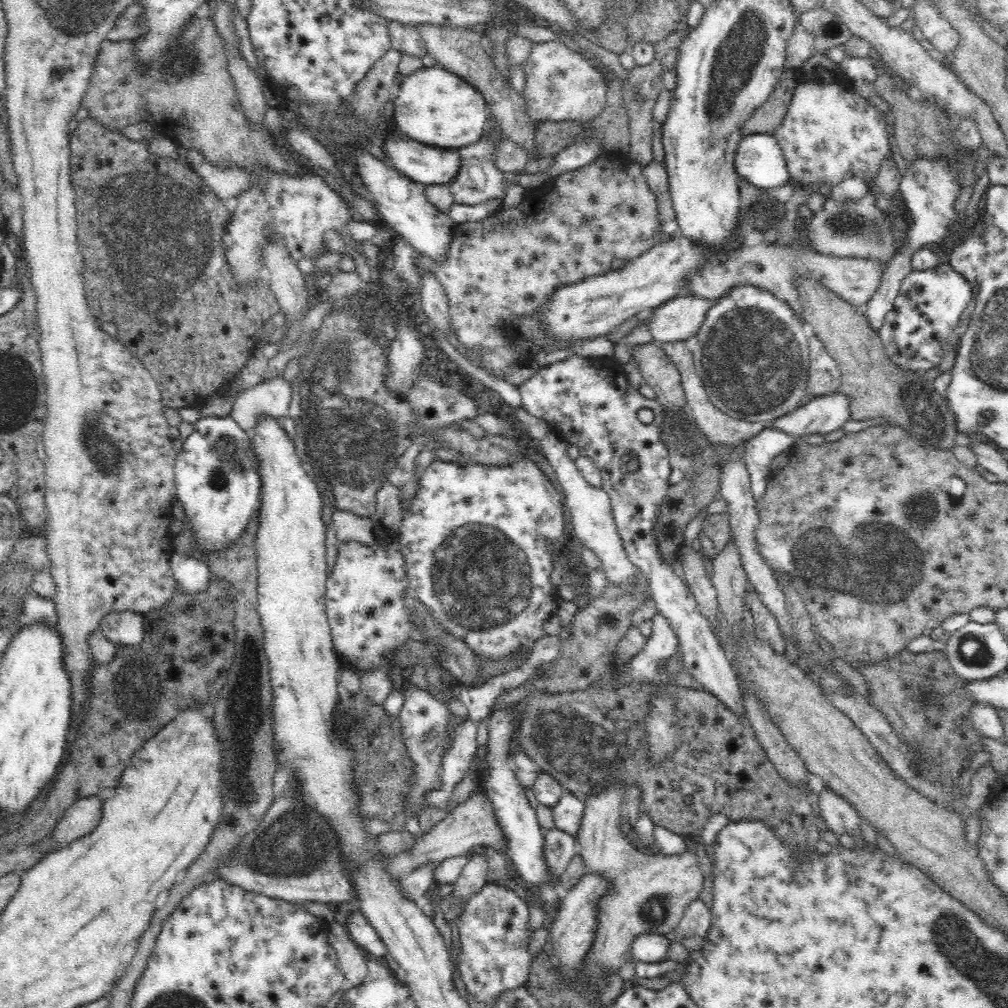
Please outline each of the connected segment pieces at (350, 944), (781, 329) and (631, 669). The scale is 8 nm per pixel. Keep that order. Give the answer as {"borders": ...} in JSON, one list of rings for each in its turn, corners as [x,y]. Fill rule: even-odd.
{"borders":[[[[338,922],[329,923],[327,938],[335,948],[346,984],[349,987],[358,986],[367,975],[365,949],[358,946],[351,939],[347,927]]],[[[738,285],[721,296],[706,313],[693,350],[695,370],[703,381],[709,400],[722,413],[748,422],[776,421],[791,414],[806,397],[809,382],[808,328],[800,315],[774,293],[754,285]]],[[[658,612],[652,620],[651,635],[643,649],[624,664],[623,671],[615,678],[617,684],[630,684],[634,680],[657,682],[662,662],[678,651],[678,637],[664,615]]]]}

